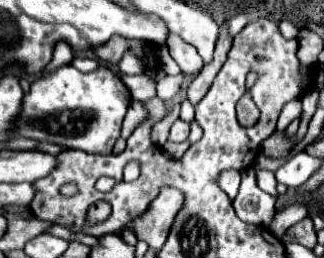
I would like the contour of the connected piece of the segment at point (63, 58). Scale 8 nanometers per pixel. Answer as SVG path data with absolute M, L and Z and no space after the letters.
M60 41L60 43L56 45L56 49L54 49L52 63L50 63L50 65L46 65L44 73L54 71L54 69L58 69L58 67L62 67L62 65L68 65L72 59L74 59L74 53L72 53L70 45L68 45L68 43L64 43L64 41Z

